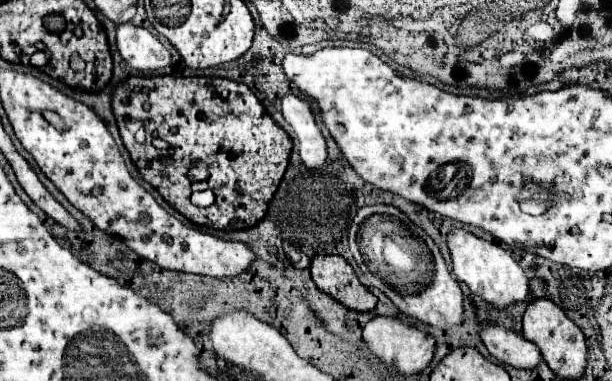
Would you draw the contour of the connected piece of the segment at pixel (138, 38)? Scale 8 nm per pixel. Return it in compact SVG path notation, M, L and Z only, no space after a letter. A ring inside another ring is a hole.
M124 22L116 26L116 44L122 58L142 72L166 68L170 64L170 50L146 28Z

